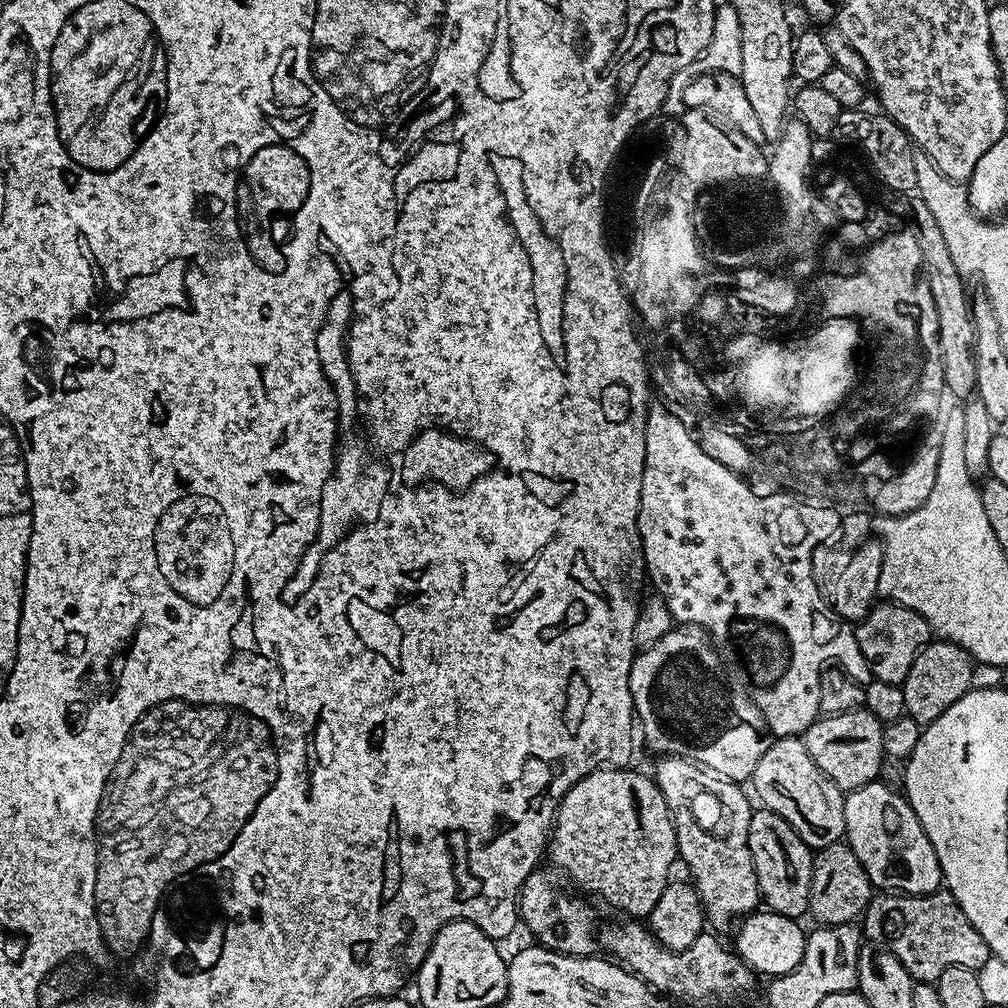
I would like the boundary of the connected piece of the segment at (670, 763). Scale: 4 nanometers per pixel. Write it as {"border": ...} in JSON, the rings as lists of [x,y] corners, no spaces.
{"border":[[[668,754],[657,760],[660,761],[656,764],[654,779],[660,793],[666,798],[666,806],[672,815],[672,825],[676,831],[676,851],[682,864],[684,860],[689,874],[692,875],[690,880],[700,896],[700,905],[704,907],[707,923],[713,929],[724,928],[731,920],[739,921],[757,911],[762,897],[748,845],[750,818],[754,811],[753,805],[748,805],[749,793],[744,793],[740,789],[743,787],[737,781],[728,780],[725,776],[712,772],[687,755]]]}

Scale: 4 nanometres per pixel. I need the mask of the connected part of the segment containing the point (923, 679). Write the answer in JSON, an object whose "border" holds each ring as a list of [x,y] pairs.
{"border":[[[936,638],[925,644],[918,658],[914,658],[914,666],[910,666],[910,674],[906,674],[902,685],[905,694],[905,713],[922,726],[946,714],[946,710],[950,710],[950,706],[954,706],[958,698],[970,691],[973,663],[969,652],[949,640]]]}

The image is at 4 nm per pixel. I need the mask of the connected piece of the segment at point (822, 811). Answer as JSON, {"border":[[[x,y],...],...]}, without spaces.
{"border":[[[794,736],[773,739],[758,766],[754,766],[750,788],[754,796],[756,791],[757,798],[761,800],[759,803],[781,816],[809,848],[819,850],[845,839],[845,793],[834,786],[818,766],[814,766],[814,758],[810,758],[810,750],[806,750],[803,739]]]}

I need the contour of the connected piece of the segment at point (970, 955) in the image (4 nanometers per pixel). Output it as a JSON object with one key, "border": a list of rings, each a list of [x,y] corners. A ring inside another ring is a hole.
{"border":[[[947,890],[922,894],[921,896],[905,896],[903,894],[876,894],[873,895],[863,917],[862,932],[868,936],[873,945],[879,946],[894,954],[902,966],[906,966],[908,973],[916,982],[935,982],[942,970],[950,966],[966,966],[977,970],[988,961],[989,950],[982,934],[970,926],[970,918],[962,914],[962,906],[952,897]]]}

